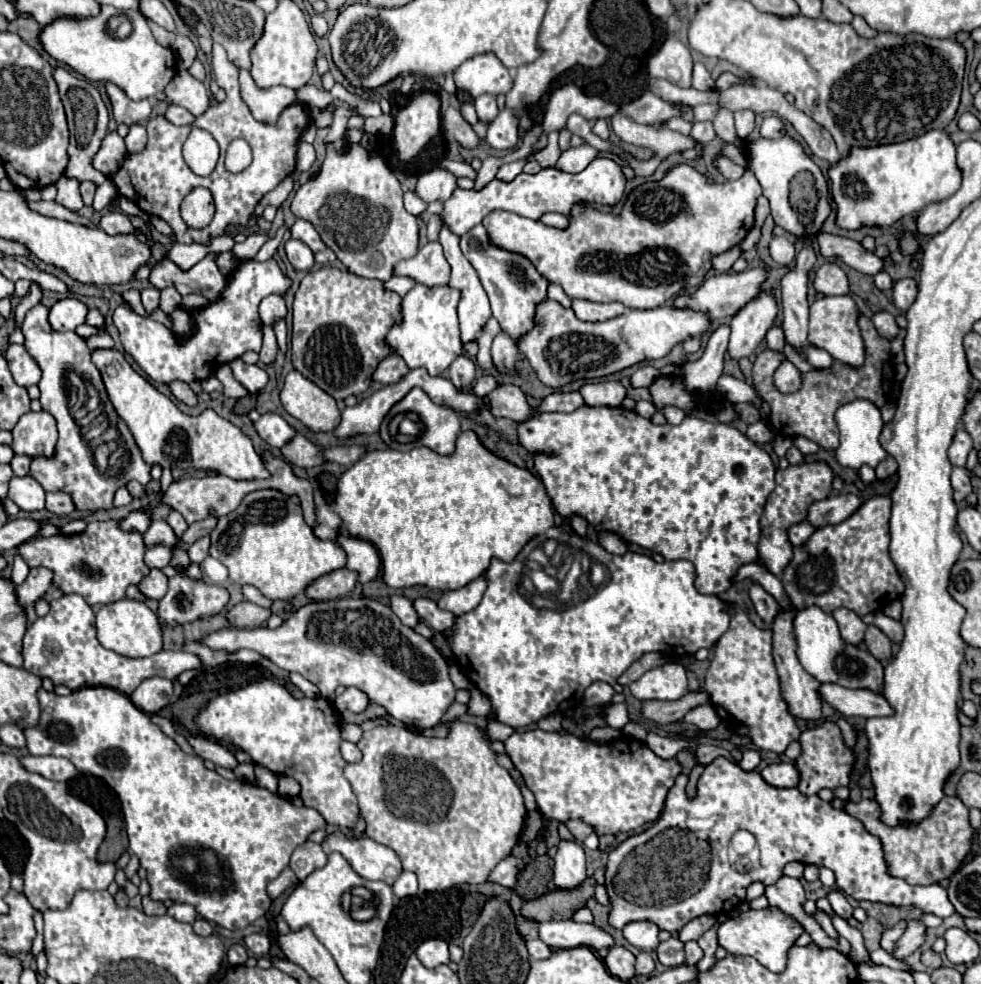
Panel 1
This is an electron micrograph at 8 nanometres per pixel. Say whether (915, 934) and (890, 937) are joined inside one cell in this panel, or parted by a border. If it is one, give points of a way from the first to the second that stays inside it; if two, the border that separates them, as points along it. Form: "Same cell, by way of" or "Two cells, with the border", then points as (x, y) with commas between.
Two cells, with the border (892, 953), (893, 950), (896, 948), (895, 944), (897, 943), (897, 940), (901, 938), (901, 936), (905, 933), (905, 930), (908, 928), (908, 923)

